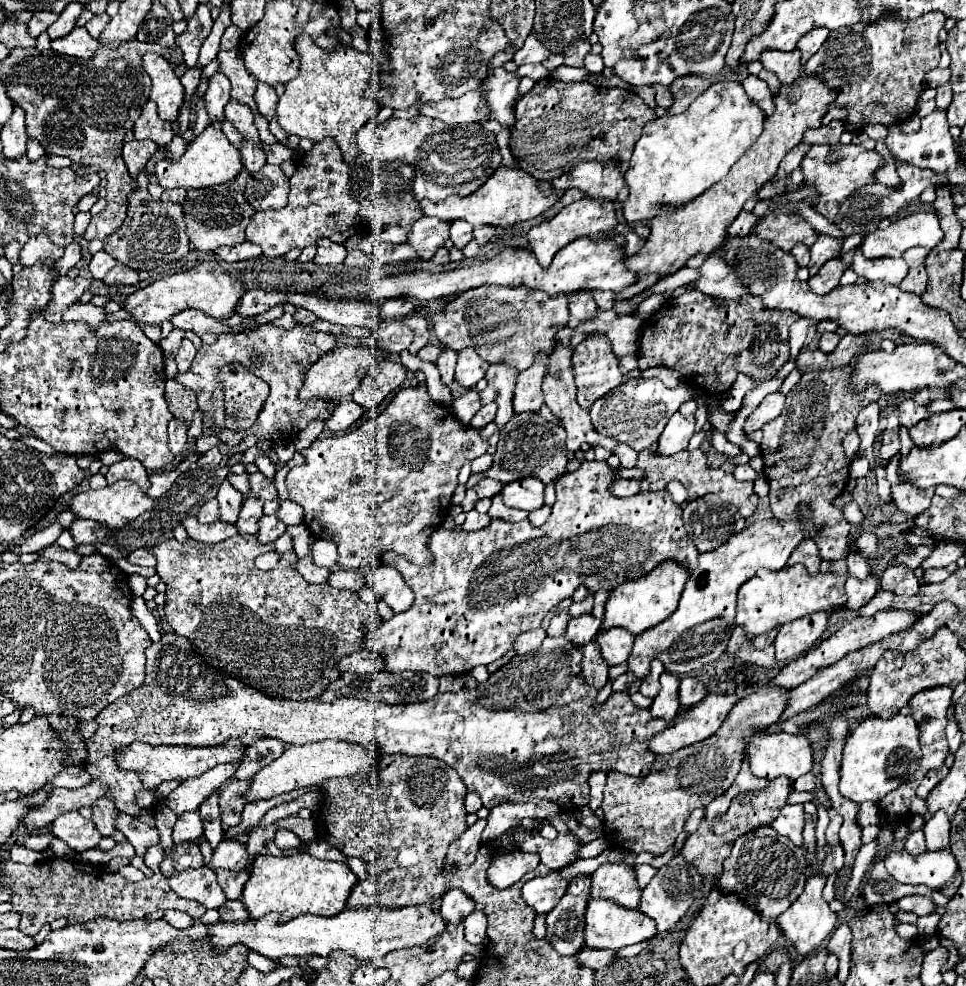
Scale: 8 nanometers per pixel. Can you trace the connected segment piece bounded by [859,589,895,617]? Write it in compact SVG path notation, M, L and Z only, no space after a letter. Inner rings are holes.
M879 589L877 591L877 595L859 611L859 615L861 617L871 617L871 615L875 615L877 611L883 611L883 609L887 609L889 605L891 605L891 601L893 601L893 593L887 593L887 591L883 591L883 589Z

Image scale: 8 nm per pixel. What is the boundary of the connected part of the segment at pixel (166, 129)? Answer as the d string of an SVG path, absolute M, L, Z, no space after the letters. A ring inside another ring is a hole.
M147 101L147 105L141 111L141 117L137 119L135 127L133 127L135 139L143 141L143 139L151 139L155 141L159 147L165 147L171 143L173 139L173 129L171 123L159 119L157 115L157 105L153 101Z

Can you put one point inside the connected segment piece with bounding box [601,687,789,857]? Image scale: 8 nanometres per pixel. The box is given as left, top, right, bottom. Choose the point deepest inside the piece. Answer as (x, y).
(647, 814)

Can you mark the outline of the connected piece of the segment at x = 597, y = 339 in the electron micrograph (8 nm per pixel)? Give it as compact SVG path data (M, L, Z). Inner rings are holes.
M593 333L581 343L581 367L575 367L577 403L591 409L595 399L619 387L623 381L619 359L611 349L611 341L603 333Z

